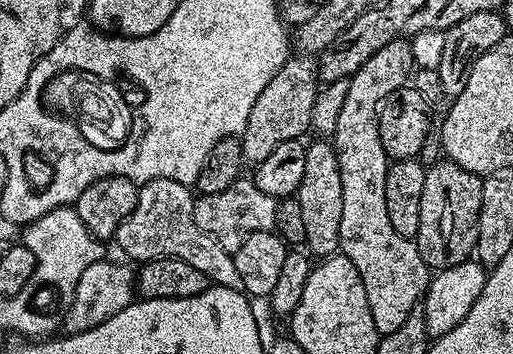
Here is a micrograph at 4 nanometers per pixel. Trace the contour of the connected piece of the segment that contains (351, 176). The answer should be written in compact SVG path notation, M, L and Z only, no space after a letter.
M399 40L384 44L376 56L368 56L368 60L350 78L348 96L344 99L344 109L340 112L340 120L336 124L336 132L332 135L334 151L340 164L340 184L344 192L344 212L340 215L341 253L346 255L352 264L356 264L356 272L360 272L360 280L364 280L364 292L368 292L368 308L372 308L372 324L376 324L379 335L396 332L412 311L419 309L422 295L426 293L432 277L431 267L420 256L417 241L400 236L396 228L392 228L392 220L388 220L388 204L384 204L384 180L388 159L384 152L384 144L380 144L380 128L378 127L378 110L382 102L392 92L407 85L412 71L415 69L410 42Z

